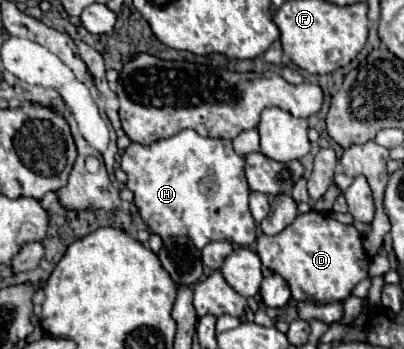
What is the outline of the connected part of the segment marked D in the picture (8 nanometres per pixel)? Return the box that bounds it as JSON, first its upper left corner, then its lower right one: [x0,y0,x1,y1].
[257,211,369,305]

